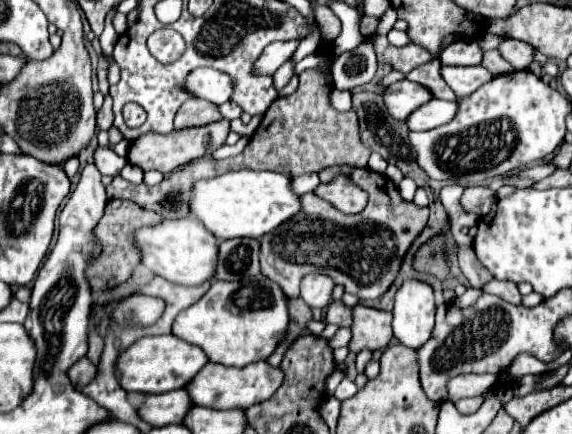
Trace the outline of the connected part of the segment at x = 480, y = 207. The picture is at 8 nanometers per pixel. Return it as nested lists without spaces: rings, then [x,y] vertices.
[[[481,185],[467,187],[465,193],[463,193],[463,197],[461,197],[461,207],[467,213],[487,215],[491,211],[493,203],[495,203],[495,191],[487,189],[487,187],[481,187]]]

